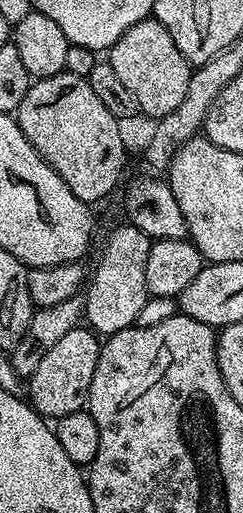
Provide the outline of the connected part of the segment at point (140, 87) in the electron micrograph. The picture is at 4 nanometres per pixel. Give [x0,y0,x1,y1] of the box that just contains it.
[108,19,192,119]

